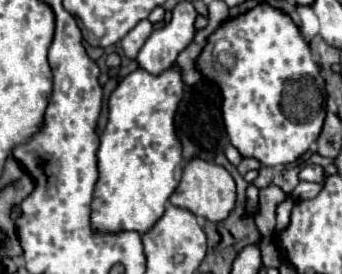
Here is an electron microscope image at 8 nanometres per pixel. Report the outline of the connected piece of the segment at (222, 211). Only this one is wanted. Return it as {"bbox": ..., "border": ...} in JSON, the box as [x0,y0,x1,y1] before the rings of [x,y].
{"bbox":[170,158,236,222],"border":[[[196,158],[196,160],[190,160],[184,166],[180,186],[174,190],[170,202],[174,206],[186,208],[192,214],[202,216],[202,218],[206,218],[210,222],[222,222],[222,220],[226,220],[230,216],[230,212],[236,206],[236,184],[234,184],[234,178],[222,166]]]}

